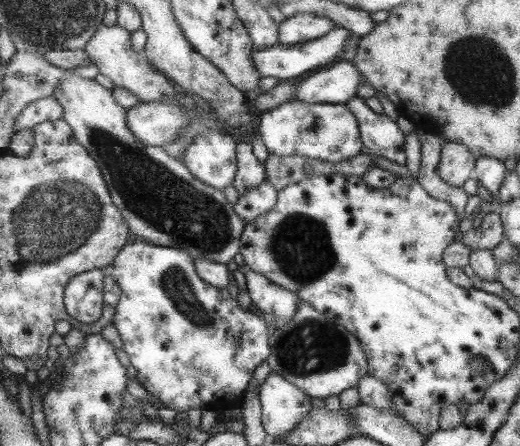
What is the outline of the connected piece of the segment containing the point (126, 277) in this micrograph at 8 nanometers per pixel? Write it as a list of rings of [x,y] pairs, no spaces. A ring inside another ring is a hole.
[[[132,234],[114,263],[104,269],[80,273],[68,281],[64,289],[66,311],[81,323],[94,323],[103,315],[104,279],[112,277],[118,283],[122,297],[117,305],[113,325],[120,333],[131,364],[137,370],[137,381],[151,396],[157,397],[170,409],[212,409],[240,405],[254,371],[271,354],[268,323],[263,316],[242,309],[236,296],[226,288],[206,283],[198,275],[195,259],[183,249],[164,247]]]

